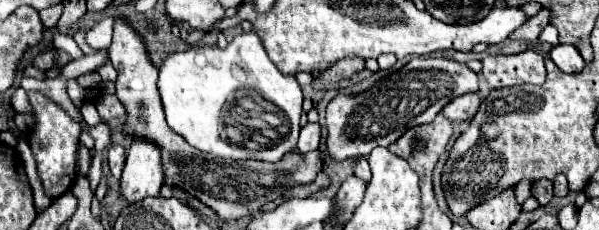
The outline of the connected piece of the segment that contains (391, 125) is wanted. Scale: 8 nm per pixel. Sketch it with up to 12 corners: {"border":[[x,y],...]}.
{"border":[[412,57],[326,107],[330,159],[366,157],[430,123],[478,75]]}

